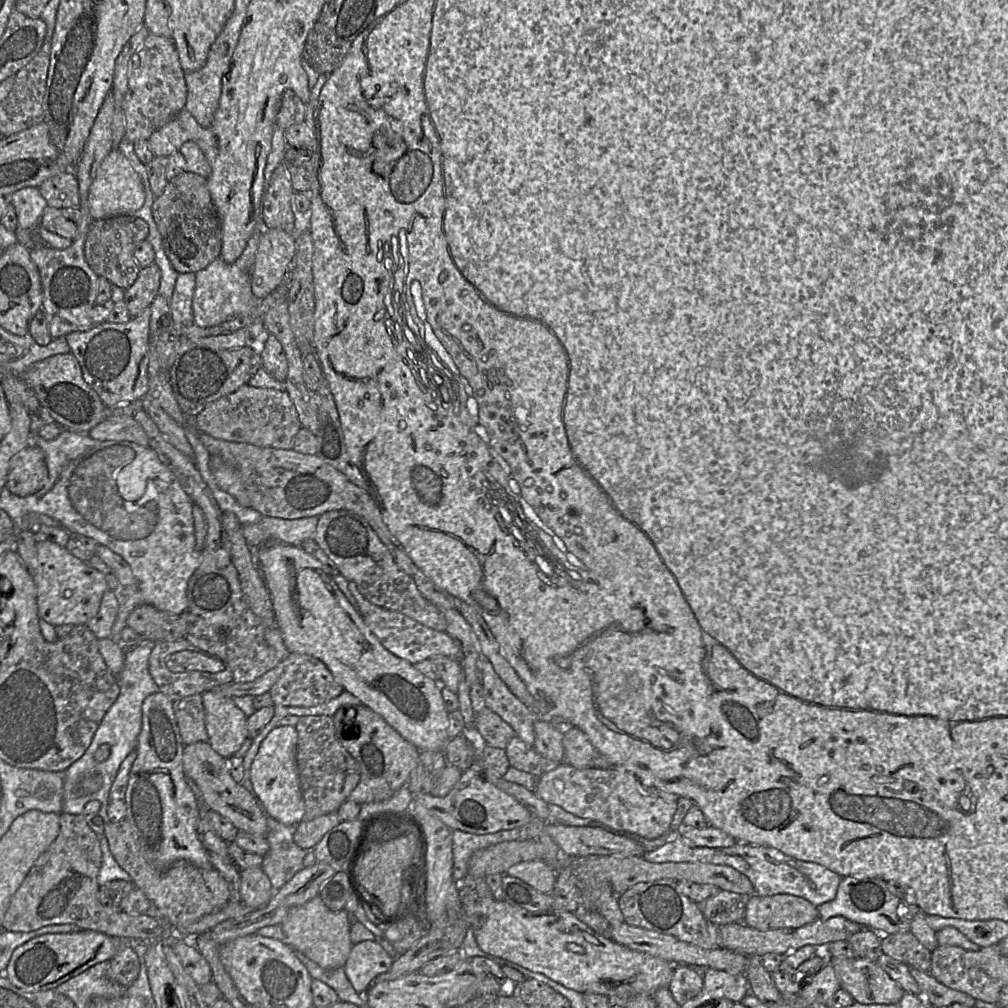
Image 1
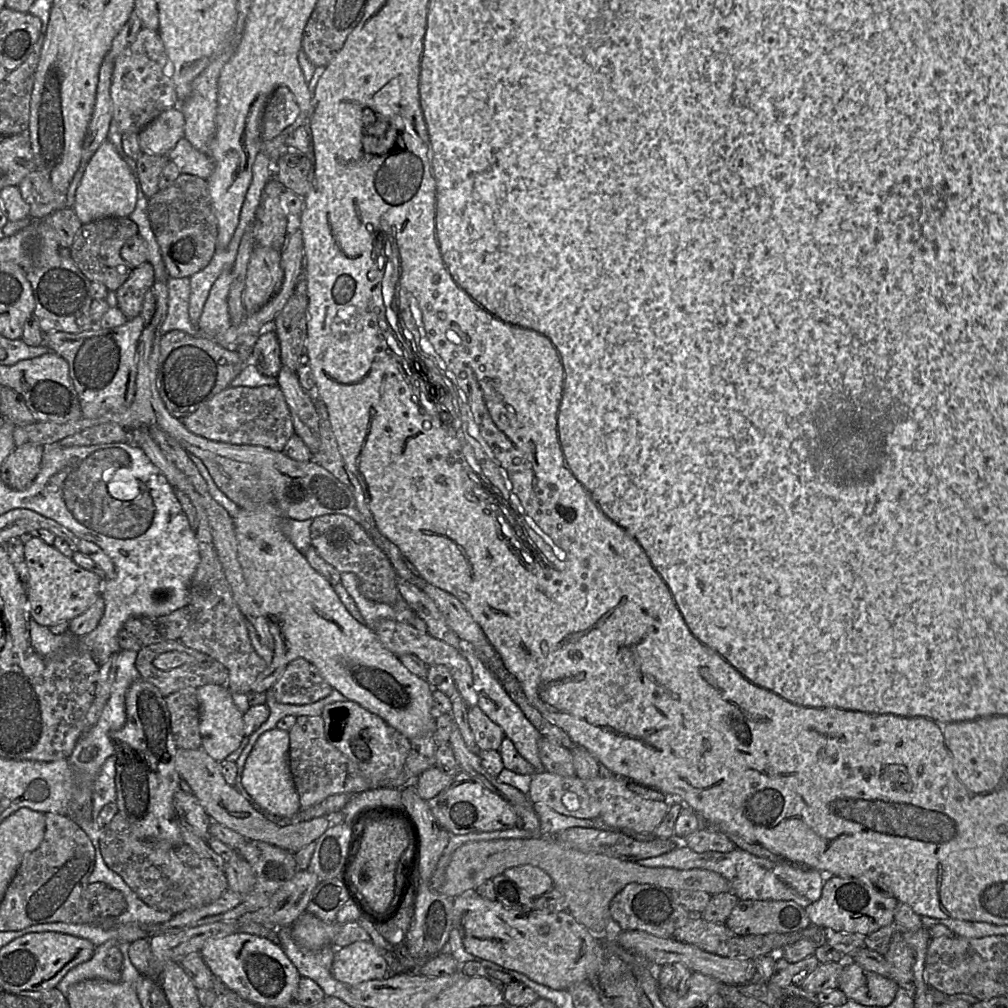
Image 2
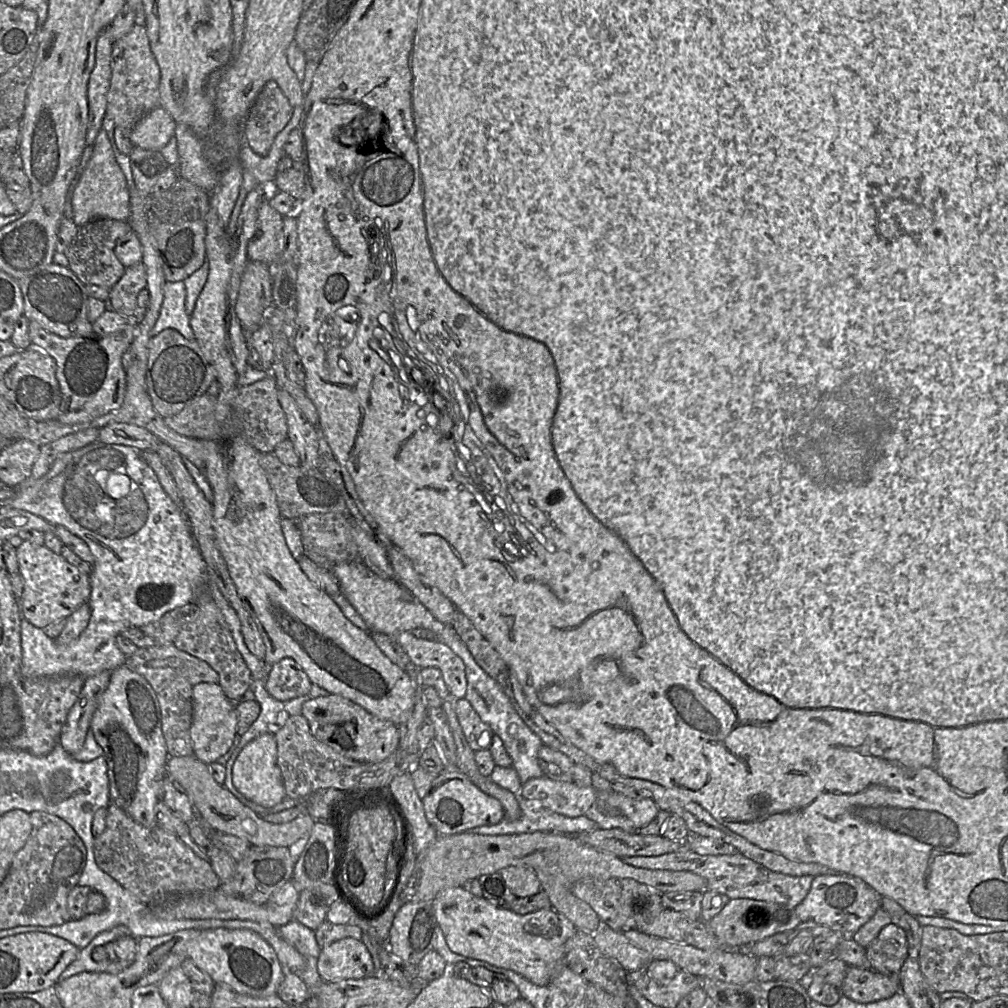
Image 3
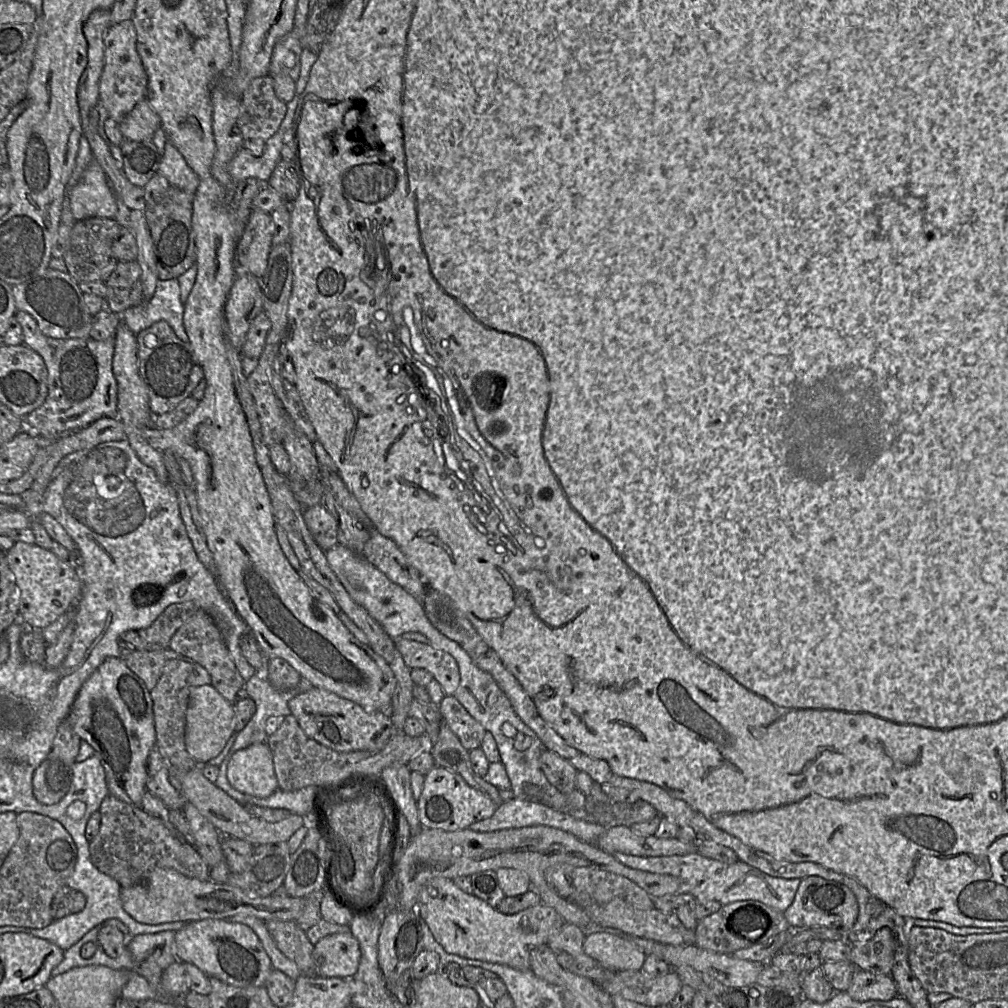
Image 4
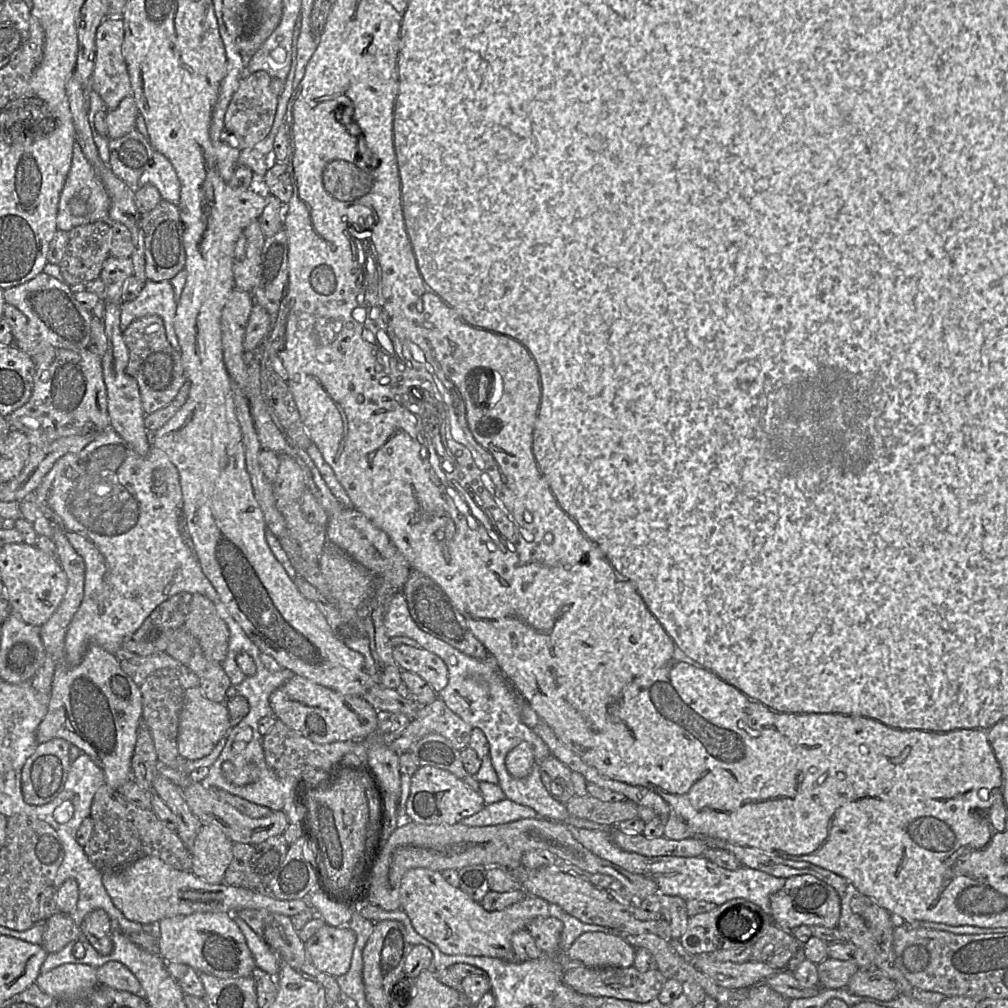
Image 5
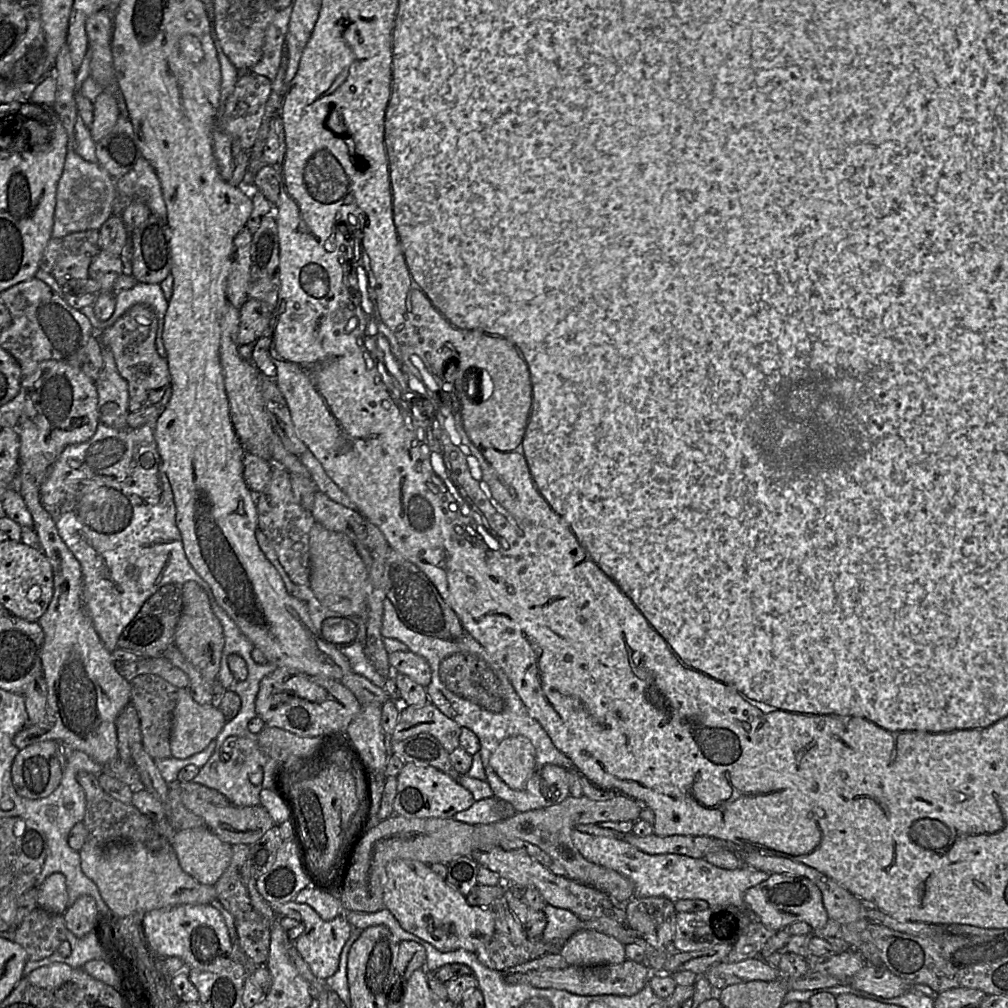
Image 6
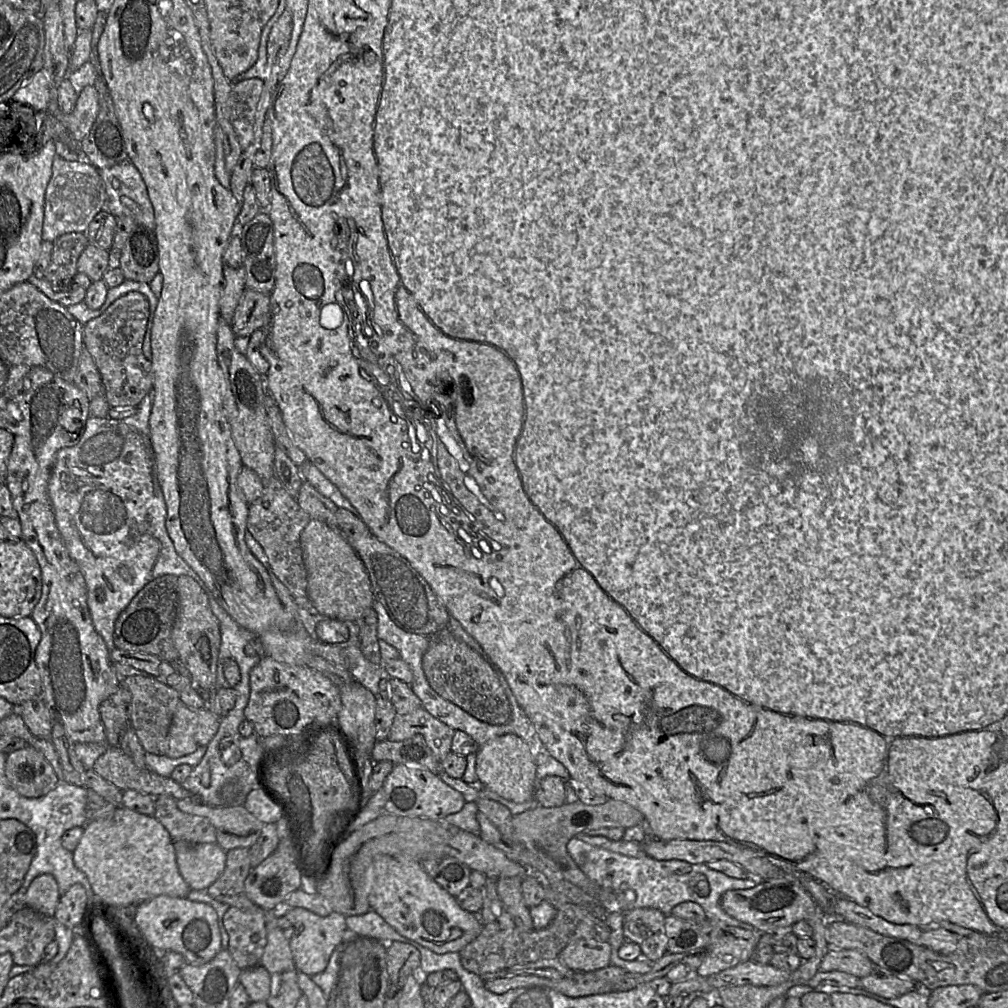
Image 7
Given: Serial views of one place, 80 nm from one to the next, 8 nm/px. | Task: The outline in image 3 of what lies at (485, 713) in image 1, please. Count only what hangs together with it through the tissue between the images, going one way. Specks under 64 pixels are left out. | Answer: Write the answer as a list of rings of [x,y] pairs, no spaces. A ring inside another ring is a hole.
[[[457,699],[455,712],[467,743],[473,751],[488,750],[494,732],[484,723],[466,699]]]

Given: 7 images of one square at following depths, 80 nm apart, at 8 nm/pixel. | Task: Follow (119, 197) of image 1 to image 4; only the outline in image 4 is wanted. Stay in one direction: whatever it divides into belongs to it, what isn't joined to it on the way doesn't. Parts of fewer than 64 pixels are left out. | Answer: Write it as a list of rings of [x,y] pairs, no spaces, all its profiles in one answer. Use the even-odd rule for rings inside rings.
[[[92,159],[72,189],[70,208],[77,222],[88,218],[114,219],[117,213],[116,198],[102,167],[96,160]]]

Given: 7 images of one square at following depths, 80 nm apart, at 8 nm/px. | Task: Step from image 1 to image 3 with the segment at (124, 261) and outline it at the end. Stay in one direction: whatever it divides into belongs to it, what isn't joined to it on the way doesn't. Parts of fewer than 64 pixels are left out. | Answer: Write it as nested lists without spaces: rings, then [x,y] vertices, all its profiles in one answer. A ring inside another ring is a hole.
[[[96,218],[79,226],[66,252],[68,267],[85,285],[99,285],[110,290],[120,280],[126,269],[115,255],[117,240],[131,231],[131,226],[126,220],[109,218]]]

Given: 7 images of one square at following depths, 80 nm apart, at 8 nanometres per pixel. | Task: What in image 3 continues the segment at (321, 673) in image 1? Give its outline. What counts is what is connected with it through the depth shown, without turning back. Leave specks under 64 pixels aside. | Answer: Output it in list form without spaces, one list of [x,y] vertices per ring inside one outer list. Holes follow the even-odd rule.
[[[283,658],[273,664],[265,682],[268,693],[280,701],[305,696],[311,686],[308,675],[292,658]]]

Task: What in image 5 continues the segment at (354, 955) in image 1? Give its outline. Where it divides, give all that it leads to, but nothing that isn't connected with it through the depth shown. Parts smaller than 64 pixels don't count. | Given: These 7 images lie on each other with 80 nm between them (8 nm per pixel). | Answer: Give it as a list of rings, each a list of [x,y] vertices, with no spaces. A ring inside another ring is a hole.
[[[325,924],[304,942],[304,947],[317,970],[337,977],[348,972],[355,941],[355,933],[347,926]]]

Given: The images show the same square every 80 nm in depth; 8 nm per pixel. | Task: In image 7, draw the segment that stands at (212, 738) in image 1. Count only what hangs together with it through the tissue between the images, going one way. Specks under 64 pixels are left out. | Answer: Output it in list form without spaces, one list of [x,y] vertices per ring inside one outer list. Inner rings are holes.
[[[181,701],[168,732],[166,756],[179,758],[206,746],[218,731],[220,717],[207,708],[194,709]]]

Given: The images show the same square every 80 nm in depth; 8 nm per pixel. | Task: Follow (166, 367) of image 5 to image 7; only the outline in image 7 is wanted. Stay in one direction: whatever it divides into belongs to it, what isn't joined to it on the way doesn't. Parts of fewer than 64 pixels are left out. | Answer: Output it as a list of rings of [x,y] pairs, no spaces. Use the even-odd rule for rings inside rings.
[[[129,292],[116,299],[100,316],[84,324],[84,346],[99,370],[103,394],[111,408],[136,408],[152,391],[152,363],[143,352],[149,315],[147,298],[141,293]]]

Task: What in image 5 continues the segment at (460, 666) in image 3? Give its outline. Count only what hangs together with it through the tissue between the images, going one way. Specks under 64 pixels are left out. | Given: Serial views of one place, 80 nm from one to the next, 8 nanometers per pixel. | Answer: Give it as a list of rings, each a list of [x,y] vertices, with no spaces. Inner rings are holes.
[[[399,645],[393,650],[393,658],[402,671],[419,675],[437,693],[448,683],[447,665],[430,651],[421,647]]]

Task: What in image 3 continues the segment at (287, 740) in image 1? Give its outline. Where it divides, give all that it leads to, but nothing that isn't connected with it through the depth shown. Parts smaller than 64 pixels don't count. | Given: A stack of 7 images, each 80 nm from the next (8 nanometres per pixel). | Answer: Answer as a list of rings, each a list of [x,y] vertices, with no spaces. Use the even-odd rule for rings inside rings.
[[[266,732],[240,751],[232,767],[232,782],[234,787],[247,799],[267,808],[275,806],[287,796],[277,764],[275,734]]]

